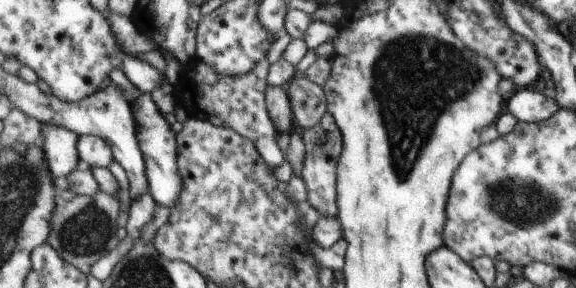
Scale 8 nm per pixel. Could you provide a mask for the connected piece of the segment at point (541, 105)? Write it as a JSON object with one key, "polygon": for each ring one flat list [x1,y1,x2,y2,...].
{"polygon":[[515,90,507,102,508,112,523,123,547,121,558,109,556,98,546,98,541,90]]}

